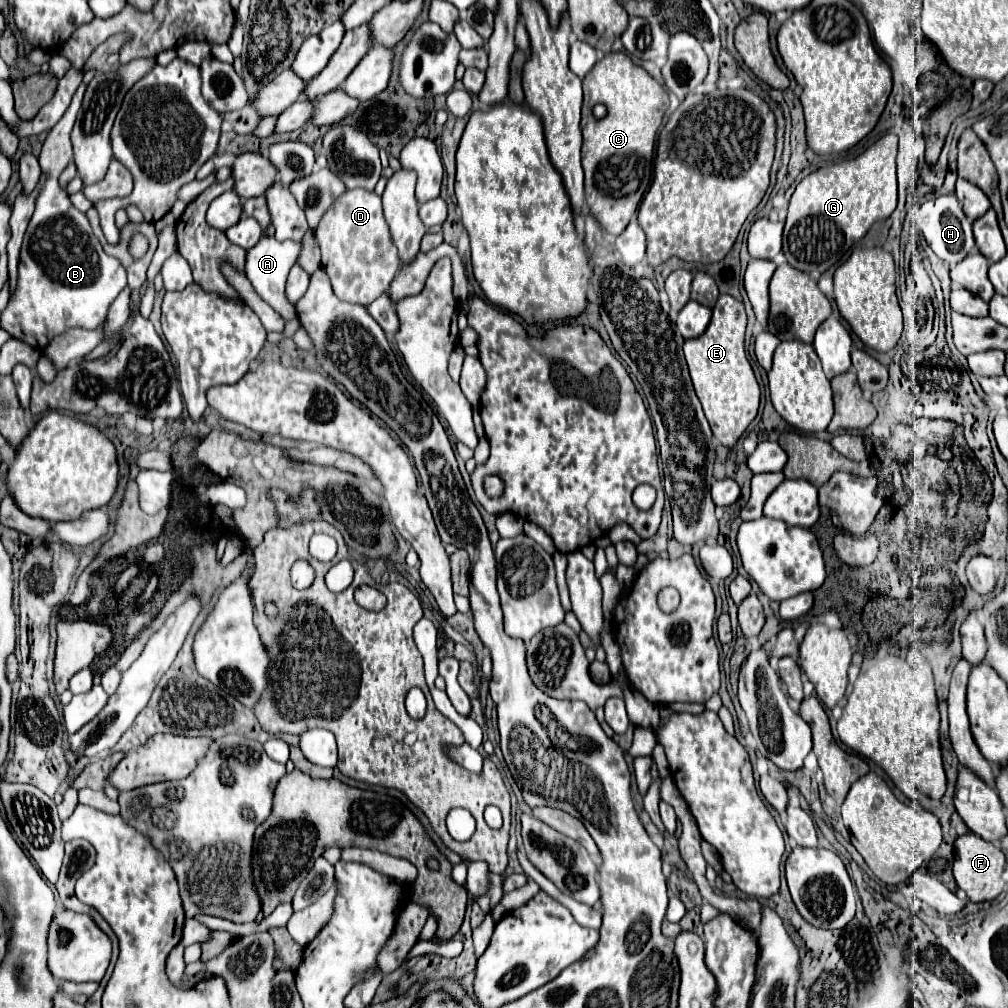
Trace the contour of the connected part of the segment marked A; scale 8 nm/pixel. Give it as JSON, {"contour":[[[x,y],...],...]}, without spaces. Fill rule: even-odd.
{"contour":[[[263,235],[257,245],[253,245],[251,249],[247,249],[245,255],[245,275],[251,281],[251,285],[255,287],[257,295],[269,303],[277,313],[281,313],[285,319],[295,319],[295,307],[287,301],[285,297],[285,281],[289,275],[289,269],[295,265],[297,255],[301,251],[301,243],[293,243],[293,241],[277,241],[275,237]]]}

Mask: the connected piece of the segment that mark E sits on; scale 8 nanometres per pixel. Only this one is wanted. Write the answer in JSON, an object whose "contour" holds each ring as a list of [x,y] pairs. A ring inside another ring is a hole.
{"contour":[[[719,295],[713,307],[711,323],[705,329],[705,333],[701,337],[687,339],[683,343],[691,381],[703,405],[705,417],[711,425],[713,437],[729,449],[745,433],[745,429],[755,419],[759,409],[759,393],[761,393],[759,383],[745,357],[745,347],[743,347],[745,325],[747,325],[747,315],[743,303],[733,299],[731,295]]]}

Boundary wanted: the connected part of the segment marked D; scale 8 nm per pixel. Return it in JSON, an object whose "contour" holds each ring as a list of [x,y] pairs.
{"contour":[[[365,189],[345,191],[323,215],[315,235],[323,255],[323,269],[341,301],[369,305],[379,297],[379,293],[389,289],[389,283],[399,271],[399,259],[389,237],[379,195]]]}

